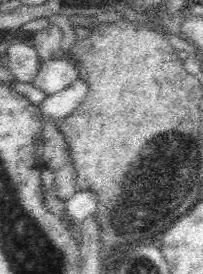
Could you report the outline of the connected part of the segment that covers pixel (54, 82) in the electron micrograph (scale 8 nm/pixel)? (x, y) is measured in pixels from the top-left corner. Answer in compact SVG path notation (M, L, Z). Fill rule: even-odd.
M58 56L47 62L32 79L32 87L51 97L78 80L78 70L72 56Z

